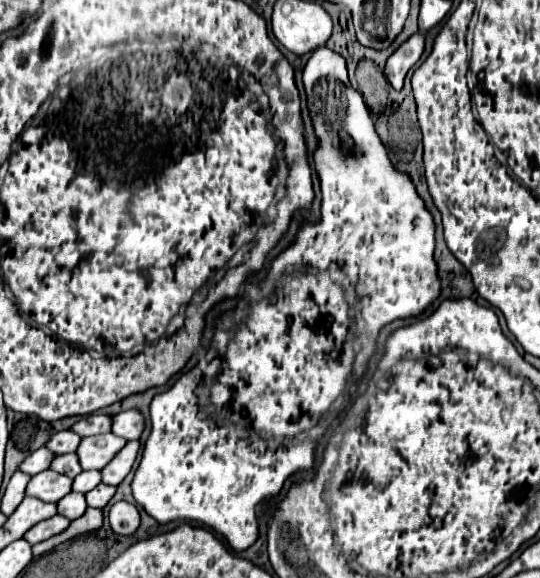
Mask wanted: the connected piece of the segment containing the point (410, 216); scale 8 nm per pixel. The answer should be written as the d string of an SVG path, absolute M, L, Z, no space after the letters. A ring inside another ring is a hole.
M320 47L320 49L316 49L314 53L312 53L312 57L308 59L308 63L306 63L306 67L304 67L304 87L306 87L306 95L308 95L308 107L310 107L310 117L312 117L312 123L314 123L314 129L316 129L316 135L318 135L318 139L320 139L320 147L318 147L318 151L314 153L314 163L316 163L316 171L320 171L320 186L322 193L322 202L321 202L321 221L320 223L316 223L312 225L304 225L302 229L300 229L300 233L298 233L298 239L296 239L296 243L288 249L288 251L284 251L282 255L278 255L271 263L268 265L266 279L257 284L247 283L244 286L245 297L250 294L250 301L256 303L256 305L252 305L250 307L250 315L248 315L248 319L246 321L238 321L238 335L236 335L236 329L234 327L235 317L236 320L238 318L245 318L248 313L248 308L246 307L246 302L243 302L243 299L237 301L235 307L226 312L225 314L219 316L214 323L214 337L211 343L211 347L216 348L216 361L220 363L220 361L224 361L224 365L222 365L222 373L220 373L220 377L218 377L218 383L214 385L214 387L210 387L210 401L212 401L212 405L216 407L216 411L214 411L214 415L218 415L218 417L222 417L224 421L216 421L214 417L210 417L200 405L198 405L198 395L196 395L196 385L198 383L202 383L202 377L204 377L204 371L202 369L192 369L190 373L186 373L186 375L182 375L180 379L178 379L172 386L170 391L166 391L166 393L157 394L151 404L150 404L150 419L152 419L152 433L150 433L150 437L148 437L148 441L146 441L146 447L144 447L144 453L142 453L142 461L140 461L140 467L136 469L136 475L134 475L134 481L132 481L132 493L134 493L134 499L146 509L146 513L148 515L152 515L158 523L168 523L168 521L174 521L174 519L190 519L190 521L198 521L198 523L202 523L202 525L206 525L206 527L210 527L210 529L214 529L216 533L220 533L220 535L224 535L226 539L228 539L228 543L236 549L236 551L244 551L244 549L248 549L256 539L258 539L258 519L256 519L256 509L258 509L258 505L262 503L262 501L266 501L268 497L272 497L272 495L278 495L280 493L280 489L282 489L282 485L284 485L284 481L294 473L294 471L298 471L298 469L310 469L310 467L314 467L314 451L317 446L318 441L323 437L323 435L328 430L328 427L343 413L351 400L349 398L355 393L357 389L357 383L361 378L366 374L367 366L369 358L374 354L376 347L376 339L378 338L378 333L380 333L380 329L386 325L386 323L392 323L392 321L396 321L396 319L406 319L406 317L416 317L416 315L420 315L436 297L438 297L438 293L440 293L440 279L438 279L438 273L436 273L436 261L434 261L434 257L432 257L432 253L434 253L434 219L432 219L432 215L428 213L428 209L426 209L426 205L424 205L424 201L418 197L418 193L416 193L416 189L414 189L414 185L412 185L412 181L410 181L410 177L408 175L404 175L404 173L400 173L400 171L396 171L394 169L394 165L392 165L392 161L388 159L388 151L386 151L386 147L382 145L382 141L380 141L380 137L376 135L376 131L374 131L374 123L372 123L372 119L370 119L370 111L368 111L368 107L366 107L366 103L364 103L364 99L362 99L362 95L356 91L356 89L352 89L352 85L350 85L350 81L348 81L348 71L346 71L346 61L344 61L344 57L340 55L340 53L336 53L336 51L332 51L332 49L328 49L328 47ZM344 275L358 275L358 279L356 281L352 281L349 284L349 279ZM348 284L345 288L352 288L351 291L355 292L356 299L354 301L354 309L357 312L353 328L350 329L350 325L352 325L352 319L350 319L350 315L348 315L348 305L346 305L346 299L344 299L344 289L342 289L342 285ZM336 345L344 345L344 349L342 349L342 355L336 351ZM238 423L246 423L246 429L240 429L238 427Z

